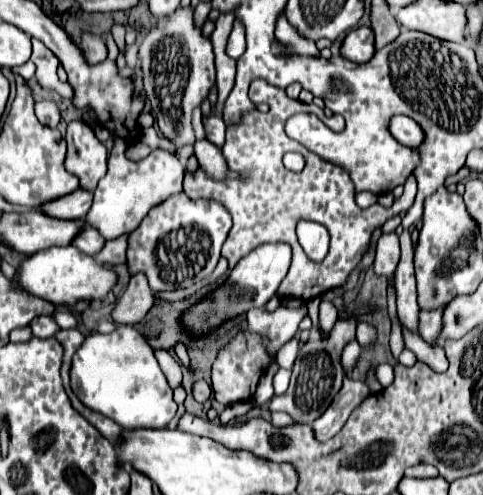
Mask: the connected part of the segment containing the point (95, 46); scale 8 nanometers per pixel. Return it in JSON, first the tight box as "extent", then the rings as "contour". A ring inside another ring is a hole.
{"extent":[81,33,107,65],"contour":[[[85,33],[83,35],[83,41],[81,41],[81,51],[85,55],[85,59],[91,63],[91,65],[97,65],[101,63],[103,59],[107,59],[107,47],[105,47],[105,41],[103,37],[95,37],[91,33]]]}

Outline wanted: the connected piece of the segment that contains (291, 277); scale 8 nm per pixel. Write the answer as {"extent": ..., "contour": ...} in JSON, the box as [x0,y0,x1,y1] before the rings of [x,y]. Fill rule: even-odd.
{"extent":[183,79,417,299],"contour":[[[257,79],[251,83],[249,95],[255,103],[267,103],[271,109],[267,113],[259,113],[259,111],[245,113],[239,125],[227,129],[223,155],[229,167],[239,173],[239,177],[213,181],[213,179],[207,179],[201,169],[197,169],[195,175],[185,173],[185,183],[183,183],[185,195],[189,195],[191,199],[215,199],[223,203],[223,207],[229,211],[233,219],[233,227],[221,249],[221,255],[229,259],[229,267],[235,267],[235,263],[247,253],[251,253],[251,249],[255,249],[257,245],[277,243],[277,241],[289,243],[293,247],[293,261],[291,261],[289,275],[285,277],[277,293],[281,297],[313,299],[329,289],[335,289],[347,283],[349,275],[363,261],[363,255],[371,245],[373,231],[379,229],[387,219],[399,213],[405,213],[412,206],[417,193],[417,181],[411,175],[405,181],[403,195],[395,199],[391,207],[383,207],[381,203],[375,203],[369,209],[357,207],[355,189],[349,174],[339,169],[337,165],[325,161],[317,153],[311,153],[301,143],[289,139],[285,133],[285,121],[295,113],[315,113],[333,131],[341,131],[345,127],[345,119],[341,115],[327,117],[323,109],[319,109],[313,103],[305,105],[297,99],[289,99],[283,89],[273,87],[263,79]],[[285,151],[299,151],[305,157],[307,165],[301,173],[293,173],[283,167],[281,159]],[[297,219],[317,221],[329,229],[331,247],[327,257],[321,263],[313,263],[301,249],[295,235]]]}

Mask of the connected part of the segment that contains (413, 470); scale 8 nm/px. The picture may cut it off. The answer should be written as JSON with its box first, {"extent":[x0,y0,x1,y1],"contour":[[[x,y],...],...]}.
{"extent":[405,465,439,477],"contour":[[[415,465],[405,471],[405,477],[435,477],[435,475],[439,475],[439,471],[431,465]]]}

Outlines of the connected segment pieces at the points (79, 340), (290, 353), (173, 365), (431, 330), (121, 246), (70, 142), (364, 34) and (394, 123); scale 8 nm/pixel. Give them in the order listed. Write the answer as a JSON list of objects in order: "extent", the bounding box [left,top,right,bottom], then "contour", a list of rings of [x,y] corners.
[{"extent":[55,329,85,357],"contour":[[[63,329],[63,331],[59,331],[55,337],[63,343],[67,357],[73,357],[73,355],[81,349],[81,345],[83,345],[83,341],[85,341],[85,335],[79,333],[77,329]]]},{"extent":[275,337,297,369],"contour":[[[293,337],[293,339],[289,339],[279,351],[277,351],[277,355],[275,355],[275,361],[283,367],[283,369],[291,369],[293,367],[293,361],[295,361],[295,357],[297,357],[297,339]]]},{"extent":[154,349,183,390],"contour":[[[157,349],[154,353],[170,387],[174,390],[181,385],[183,378],[179,361],[164,349]]]},{"extent":[419,309,443,341],"contour":[[[443,309],[419,313],[419,335],[425,341],[429,341],[431,337],[435,337],[441,331],[441,315],[443,315]]]},{"extent":[95,235,129,265],"contour":[[[121,235],[117,239],[107,241],[105,247],[103,247],[103,251],[99,255],[95,255],[95,259],[101,261],[103,265],[125,263],[125,257],[127,257],[127,237],[129,235]]]},{"extent":[65,119,107,191],"contour":[[[75,119],[67,125],[67,159],[65,167],[69,173],[77,175],[83,189],[93,191],[99,179],[107,173],[107,149],[95,137],[93,129]]]},{"extent":[341,27,375,63],"contour":[[[371,27],[353,29],[343,41],[341,55],[355,63],[367,63],[375,55],[375,33],[371,33]]]},{"extent":[389,115,423,147],"contour":[[[405,115],[391,117],[389,131],[401,145],[407,145],[407,147],[417,147],[423,141],[421,127],[411,117],[405,117]]]}]

